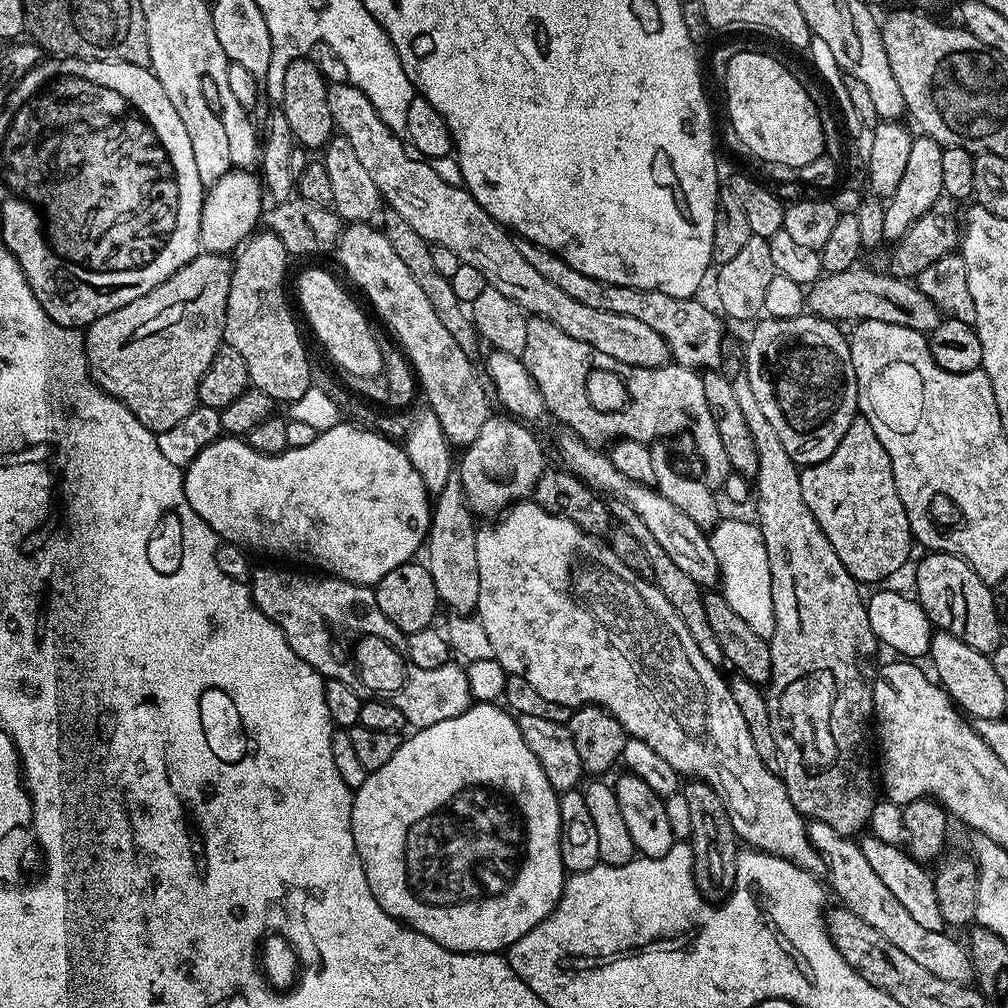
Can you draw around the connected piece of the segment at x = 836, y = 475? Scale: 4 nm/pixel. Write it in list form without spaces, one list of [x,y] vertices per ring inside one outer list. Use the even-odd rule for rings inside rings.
[[[864,416],[854,417],[830,458],[801,471],[800,485],[810,514],[814,514],[822,534],[834,546],[834,554],[856,581],[867,585],[884,580],[907,562],[914,549],[914,537],[894,486],[890,454],[886,454],[886,446],[878,442],[874,426]]]

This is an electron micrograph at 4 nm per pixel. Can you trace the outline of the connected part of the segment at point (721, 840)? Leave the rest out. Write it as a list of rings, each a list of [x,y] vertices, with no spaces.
[[[689,779],[682,788],[690,809],[692,835],[692,877],[704,899],[713,902],[725,900],[736,886],[736,857],[738,837],[730,822],[730,814],[722,798],[704,780]]]

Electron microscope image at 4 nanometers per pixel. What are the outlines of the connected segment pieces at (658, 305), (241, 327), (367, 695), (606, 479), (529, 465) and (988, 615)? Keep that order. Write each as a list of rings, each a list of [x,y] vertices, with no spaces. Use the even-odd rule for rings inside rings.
[[[520,238],[516,240],[516,245],[518,254],[522,254],[522,258],[526,258],[526,262],[530,262],[530,266],[542,274],[542,278],[561,288],[569,298],[575,298],[593,310],[610,310],[610,314],[626,314],[629,318],[638,318],[638,322],[646,322],[646,326],[662,334],[675,363],[697,370],[716,370],[721,367],[720,363],[724,360],[725,321],[715,311],[712,313],[700,298],[671,296],[654,290],[644,292],[634,286],[607,284],[598,278],[590,278],[590,274],[574,270],[570,262],[562,262],[562,258],[534,242]]]
[[[267,230],[257,231],[248,237],[232,260],[232,277],[230,278],[230,294],[226,298],[226,314],[224,315],[223,343],[234,346],[238,354],[246,362],[248,383],[251,387],[262,390],[262,394],[270,394],[277,402],[291,402],[302,398],[308,388],[313,387],[312,364],[308,361],[308,352],[304,349],[304,340],[300,337],[300,328],[292,317],[292,308],[288,305],[290,292],[284,289],[284,279],[288,276],[288,260],[290,253],[278,238],[278,234]]]
[[[260,568],[257,572],[255,569],[250,576],[252,601],[256,604],[256,608],[262,610],[262,614],[266,614],[266,618],[270,618],[270,622],[274,622],[280,627],[286,642],[294,650],[294,654],[298,654],[298,658],[305,660],[321,676],[329,680],[346,682],[346,686],[350,686],[350,690],[354,690],[364,700],[381,700],[382,702],[390,702],[390,706],[398,706],[398,710],[402,710],[405,721],[416,730],[426,726],[434,726],[434,722],[446,722],[450,718],[458,718],[458,714],[462,714],[472,707],[474,699],[471,694],[470,682],[467,680],[467,667],[456,662],[437,666],[435,670],[422,670],[422,666],[414,666],[414,662],[410,662],[410,658],[404,649],[405,633],[400,632],[398,626],[394,626],[394,622],[390,622],[390,618],[386,618],[386,614],[382,614],[382,610],[378,610],[376,594],[371,587],[362,584],[351,584],[349,580],[342,580],[339,576],[331,574],[319,575],[303,576],[300,572],[287,572],[284,568]]]
[[[564,430],[561,433],[560,454],[564,458],[563,465],[569,471],[601,493],[627,502],[638,514],[638,518],[642,518],[642,522],[646,522],[646,527],[650,529],[650,534],[654,534],[658,546],[662,546],[662,550],[666,550],[666,554],[670,554],[671,560],[684,573],[690,574],[690,578],[694,578],[696,584],[712,586],[719,581],[720,567],[714,558],[714,550],[710,550],[710,542],[705,529],[699,528],[691,518],[686,518],[686,514],[682,514],[682,510],[678,510],[678,506],[674,506],[674,502],[666,502],[666,498],[662,498],[662,494],[656,491],[655,487],[639,484],[636,480],[626,478],[626,474],[622,474],[622,470],[618,470],[618,466],[614,466],[607,451],[597,450],[573,432]]]
[[[504,414],[499,415],[489,415],[488,421],[482,426],[482,431],[478,433],[478,438],[474,438],[474,442],[467,444],[463,449],[464,457],[461,460],[459,457],[458,460],[458,475],[464,487],[468,505],[472,507],[473,513],[480,518],[483,516],[488,516],[484,518],[495,517],[511,508],[513,504],[531,497],[538,478],[546,471],[544,450],[535,434],[528,429],[531,427],[515,418],[509,418]]]
[[[949,552],[924,554],[916,568],[914,596],[939,631],[949,632],[974,650],[990,654],[1002,643],[992,588],[960,556]]]

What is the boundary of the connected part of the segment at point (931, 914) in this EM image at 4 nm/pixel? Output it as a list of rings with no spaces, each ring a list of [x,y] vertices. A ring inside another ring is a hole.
[[[864,834],[858,840],[862,854],[866,854],[866,862],[870,862],[874,874],[882,878],[886,890],[902,902],[902,907],[918,926],[926,930],[935,932],[945,931],[946,925],[942,918],[942,910],[938,910],[938,894],[936,893],[936,881],[931,871],[927,872],[925,865],[921,861],[908,855],[907,851],[899,843],[888,838],[881,838],[876,834]]]

